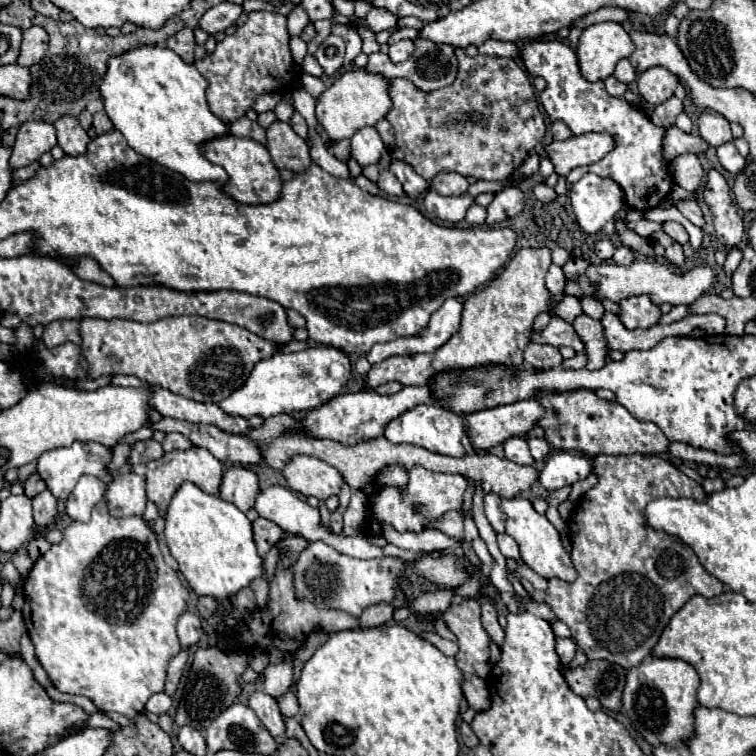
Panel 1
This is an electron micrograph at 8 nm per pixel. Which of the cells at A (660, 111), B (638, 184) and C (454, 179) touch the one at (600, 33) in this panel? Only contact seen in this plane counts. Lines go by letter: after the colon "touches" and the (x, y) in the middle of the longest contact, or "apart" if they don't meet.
A: apart
B: touches (580, 71)
C: apart

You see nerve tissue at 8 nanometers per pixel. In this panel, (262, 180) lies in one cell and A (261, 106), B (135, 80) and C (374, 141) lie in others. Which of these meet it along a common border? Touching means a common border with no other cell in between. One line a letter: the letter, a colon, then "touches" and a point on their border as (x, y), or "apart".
A: apart
B: touches (212, 162)
C: apart

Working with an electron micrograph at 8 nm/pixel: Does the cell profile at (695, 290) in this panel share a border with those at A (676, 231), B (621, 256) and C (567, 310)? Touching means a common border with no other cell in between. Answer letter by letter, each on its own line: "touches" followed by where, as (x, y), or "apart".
A: apart
B: touches (623, 264)
C: touches (571, 296)

